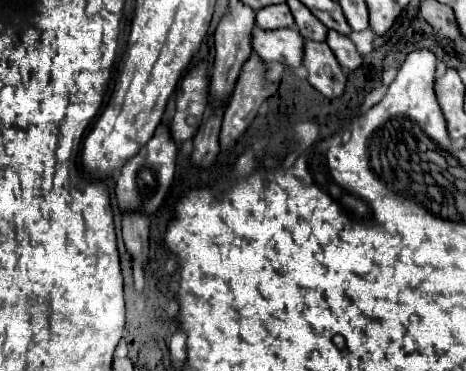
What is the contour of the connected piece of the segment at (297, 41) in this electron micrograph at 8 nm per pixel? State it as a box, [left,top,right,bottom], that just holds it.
[252,29,304,67]

